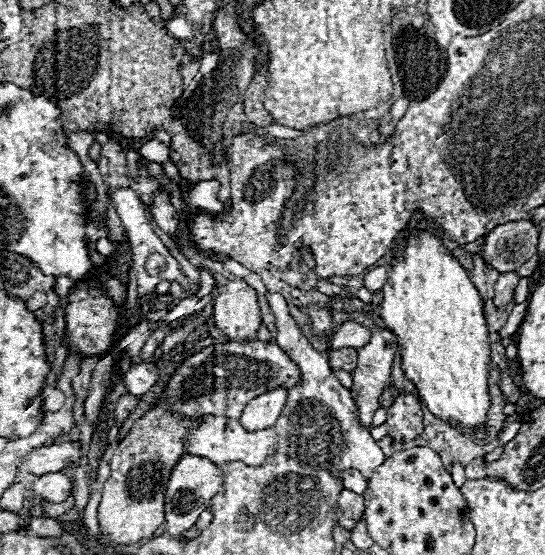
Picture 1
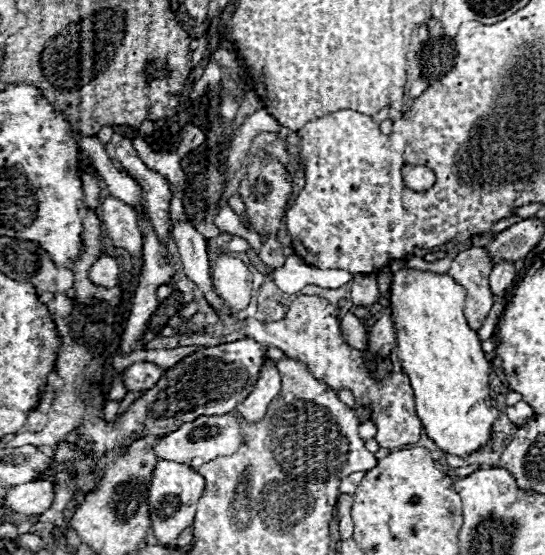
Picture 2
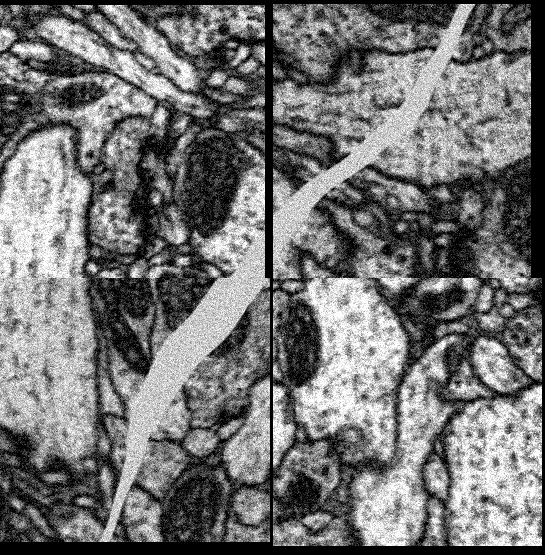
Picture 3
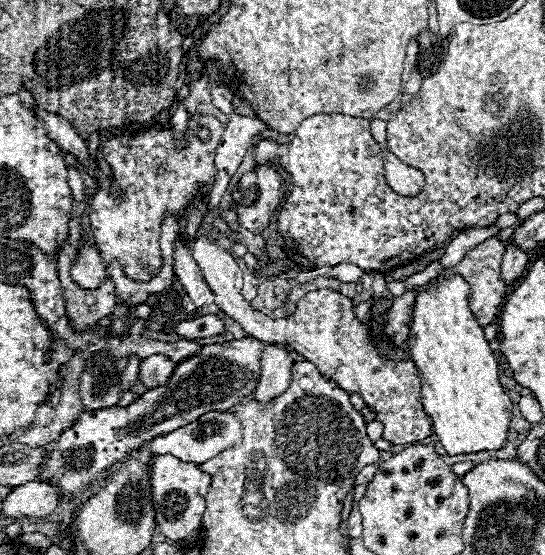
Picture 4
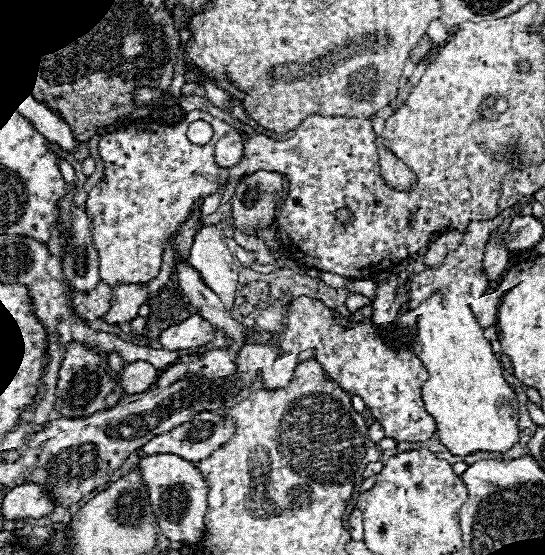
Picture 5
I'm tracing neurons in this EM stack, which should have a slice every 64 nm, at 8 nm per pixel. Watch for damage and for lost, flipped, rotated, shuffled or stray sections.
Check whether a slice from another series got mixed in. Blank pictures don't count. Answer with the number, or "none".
3

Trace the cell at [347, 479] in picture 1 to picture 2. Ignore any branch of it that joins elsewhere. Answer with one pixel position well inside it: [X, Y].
[349, 485]

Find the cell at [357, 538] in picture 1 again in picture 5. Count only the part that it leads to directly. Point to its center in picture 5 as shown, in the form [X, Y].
[356, 550]

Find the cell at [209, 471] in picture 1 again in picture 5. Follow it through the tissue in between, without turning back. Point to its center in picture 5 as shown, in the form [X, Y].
[177, 492]

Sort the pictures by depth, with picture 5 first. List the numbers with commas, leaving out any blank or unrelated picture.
5, 4, 2, 1

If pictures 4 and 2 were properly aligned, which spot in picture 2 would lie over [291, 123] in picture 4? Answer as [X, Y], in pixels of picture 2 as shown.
[300, 120]

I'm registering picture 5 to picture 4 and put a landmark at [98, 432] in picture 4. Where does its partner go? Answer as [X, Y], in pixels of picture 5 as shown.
[100, 431]

